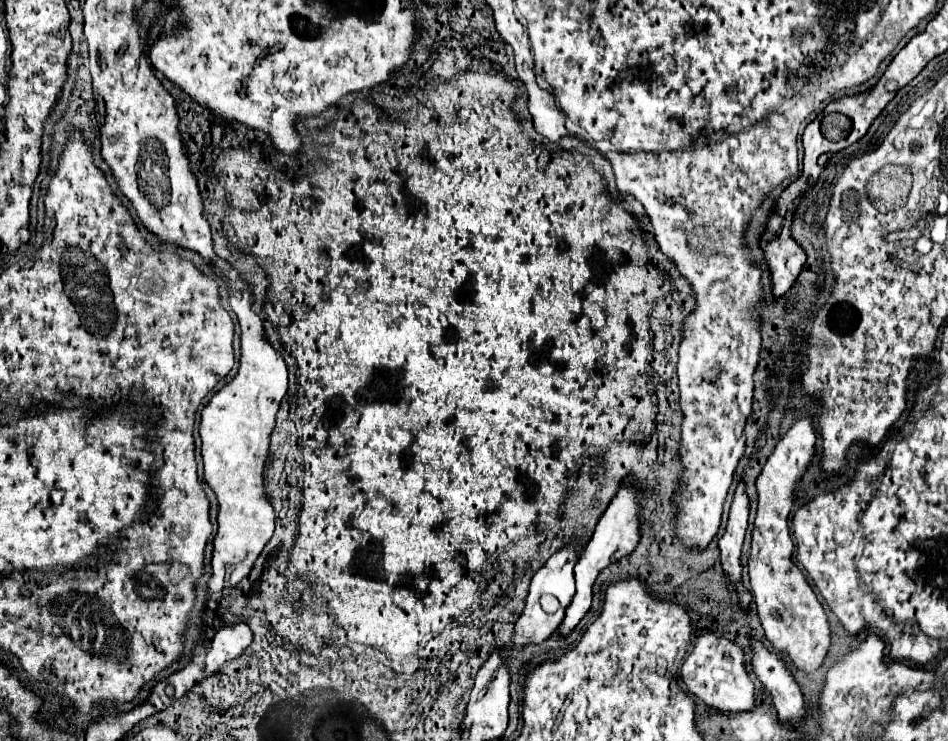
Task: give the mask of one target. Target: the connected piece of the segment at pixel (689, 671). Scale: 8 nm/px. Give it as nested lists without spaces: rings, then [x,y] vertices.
[[[712,632],[698,636],[694,650],[682,664],[680,676],[692,694],[720,712],[746,712],[756,706],[756,688],[746,670],[744,650]]]

